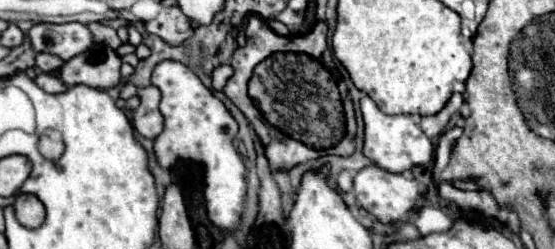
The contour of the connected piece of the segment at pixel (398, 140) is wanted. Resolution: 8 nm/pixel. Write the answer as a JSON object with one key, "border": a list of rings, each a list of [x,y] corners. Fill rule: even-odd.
{"border":[[[367,95],[361,97],[361,113],[365,121],[363,155],[389,173],[403,173],[415,165],[425,165],[433,159],[433,143],[413,121],[411,115],[385,115]]]}

